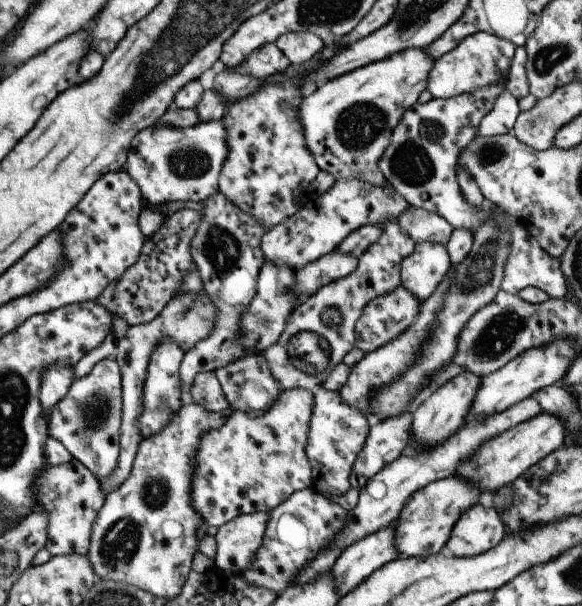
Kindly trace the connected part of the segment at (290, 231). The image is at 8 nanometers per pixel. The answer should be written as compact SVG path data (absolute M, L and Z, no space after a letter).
M357 179L336 180L329 188L313 194L295 214L265 230L260 249L268 261L286 264L296 272L308 262L335 250L350 232L365 225L396 220L409 206L403 195L389 184L373 186Z

